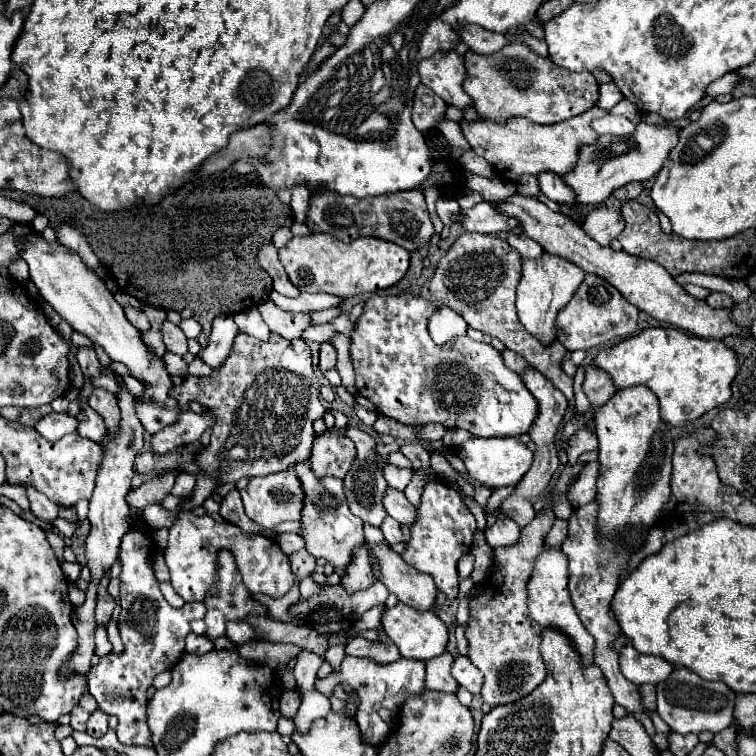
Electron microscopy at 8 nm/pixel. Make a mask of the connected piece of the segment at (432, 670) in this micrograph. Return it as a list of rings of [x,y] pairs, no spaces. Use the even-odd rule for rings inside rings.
[[[445,651],[443,655],[431,659],[425,663],[425,687],[427,689],[439,689],[439,691],[457,691],[457,681],[451,677],[451,663],[453,655]]]

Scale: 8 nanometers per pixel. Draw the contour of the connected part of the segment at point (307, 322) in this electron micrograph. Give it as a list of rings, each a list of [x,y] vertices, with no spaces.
[[[267,299],[263,305],[259,305],[259,311],[263,315],[263,321],[269,325],[269,329],[285,339],[299,339],[303,337],[303,331],[311,327],[311,313],[291,313],[279,309],[271,299]]]

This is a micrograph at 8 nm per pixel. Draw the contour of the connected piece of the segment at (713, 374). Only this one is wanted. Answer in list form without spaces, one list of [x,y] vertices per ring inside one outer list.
[[[653,327],[653,329],[641,331],[635,337],[627,337],[611,347],[601,349],[599,355],[595,357],[595,365],[613,377],[617,389],[639,385],[639,383],[647,385],[661,401],[663,421],[677,427],[677,425],[687,423],[689,419],[693,421],[693,419],[701,417],[703,413],[723,405],[731,399],[731,381],[739,373],[737,357],[739,355],[733,349],[729,349],[721,339],[701,339],[701,337],[695,337],[695,335],[675,329],[675,327]]]

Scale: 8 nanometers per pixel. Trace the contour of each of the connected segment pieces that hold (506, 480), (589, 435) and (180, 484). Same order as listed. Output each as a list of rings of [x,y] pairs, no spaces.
[[[473,437],[473,439],[465,441],[463,445],[459,445],[457,453],[459,453],[461,461],[465,463],[467,473],[475,481],[479,481],[491,489],[505,487],[505,485],[517,485],[533,463],[533,453],[515,437],[493,437],[493,439]]]
[[[579,429],[571,439],[569,439],[569,449],[567,449],[567,455],[569,455],[569,461],[571,465],[577,463],[577,457],[581,453],[587,453],[587,451],[595,451],[599,447],[597,443],[597,437],[593,431],[589,429]]]
[[[181,473],[177,477],[173,489],[171,489],[171,495],[175,495],[175,497],[187,497],[187,495],[191,495],[193,487],[195,487],[195,477],[191,473]]]

